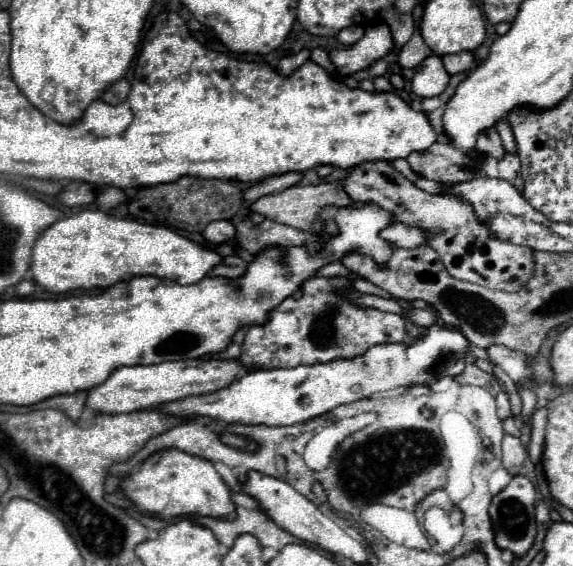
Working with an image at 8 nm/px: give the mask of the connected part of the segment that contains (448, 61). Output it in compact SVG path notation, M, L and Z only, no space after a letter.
M459 52L451 56L443 56L443 66L447 74L459 74L459 72L469 72L473 68L473 54L471 52Z

